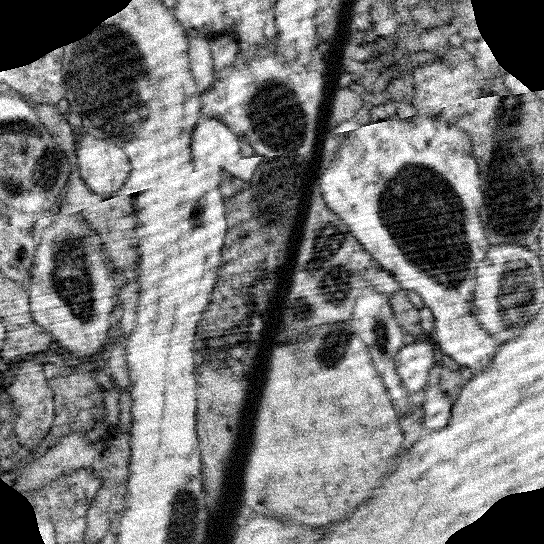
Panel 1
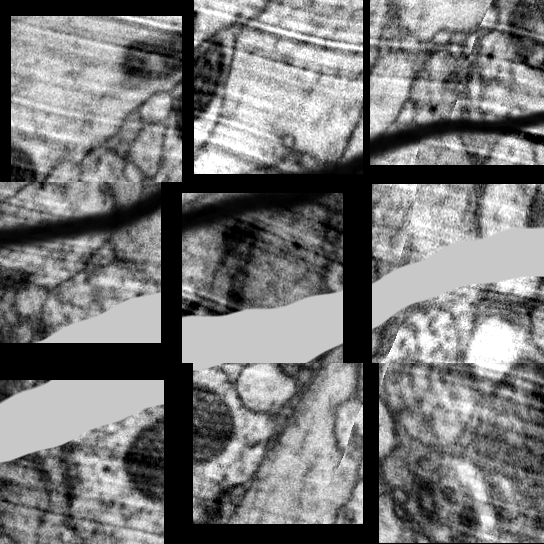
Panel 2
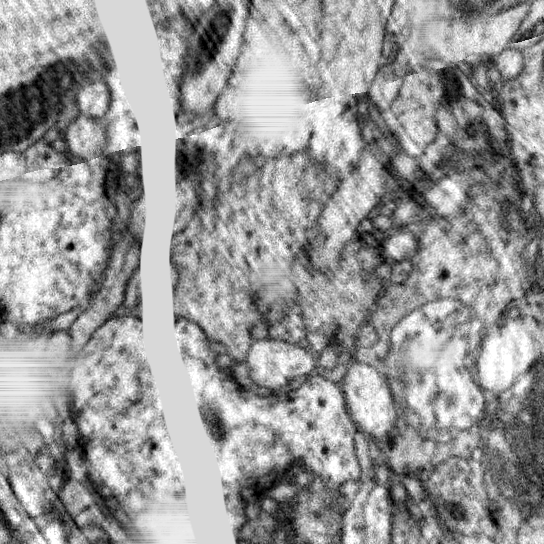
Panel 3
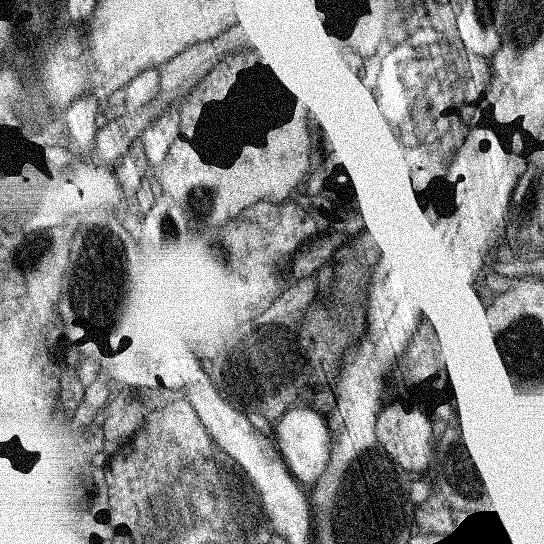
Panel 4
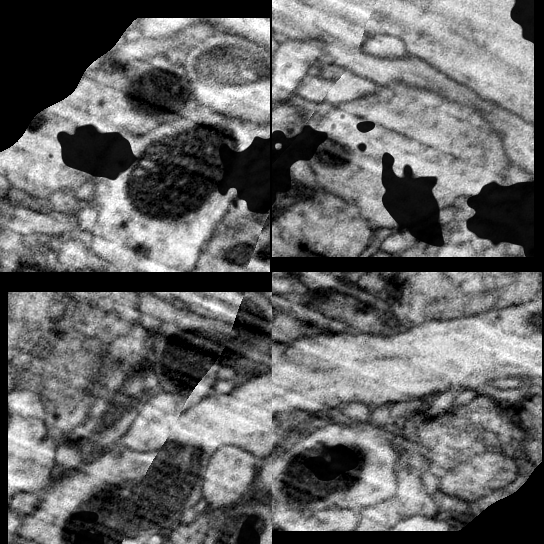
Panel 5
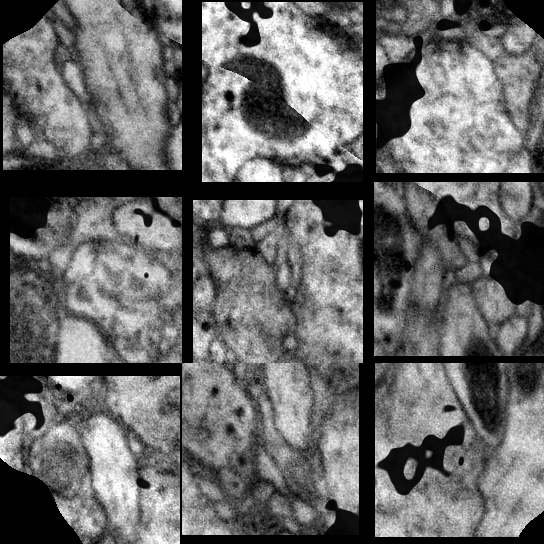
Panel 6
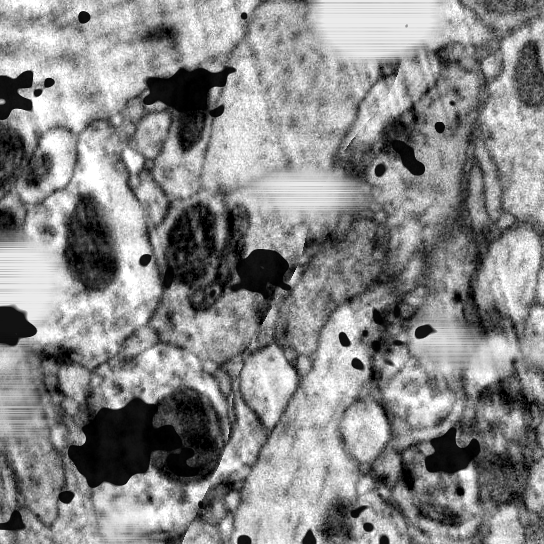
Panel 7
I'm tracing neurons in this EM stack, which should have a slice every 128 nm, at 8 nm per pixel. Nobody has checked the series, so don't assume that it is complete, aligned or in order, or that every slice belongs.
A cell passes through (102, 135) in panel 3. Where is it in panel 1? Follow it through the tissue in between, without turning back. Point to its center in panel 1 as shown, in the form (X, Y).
(413, 363)

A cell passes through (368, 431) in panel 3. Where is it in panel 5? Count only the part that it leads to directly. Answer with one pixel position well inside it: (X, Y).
(226, 480)

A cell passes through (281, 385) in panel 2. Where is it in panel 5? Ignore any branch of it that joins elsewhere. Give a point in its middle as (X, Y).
(166, 417)

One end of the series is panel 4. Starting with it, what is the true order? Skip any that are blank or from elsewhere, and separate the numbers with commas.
4, 5, 1, 7, 2, 6, 3

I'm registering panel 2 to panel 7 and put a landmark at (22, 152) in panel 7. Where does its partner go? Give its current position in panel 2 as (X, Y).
(35, 176)

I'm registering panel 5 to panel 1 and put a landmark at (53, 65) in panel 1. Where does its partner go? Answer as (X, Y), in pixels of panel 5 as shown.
(138, 541)

